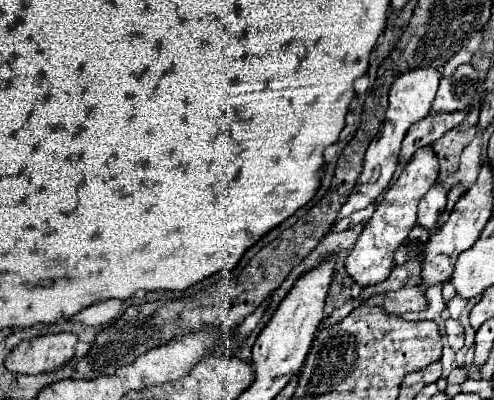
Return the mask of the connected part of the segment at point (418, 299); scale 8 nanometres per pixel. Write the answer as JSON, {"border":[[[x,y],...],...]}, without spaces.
{"border":[[[402,287],[398,291],[386,293],[386,301],[382,307],[392,315],[402,315],[406,311],[424,311],[428,307],[428,301],[422,289]]]}

